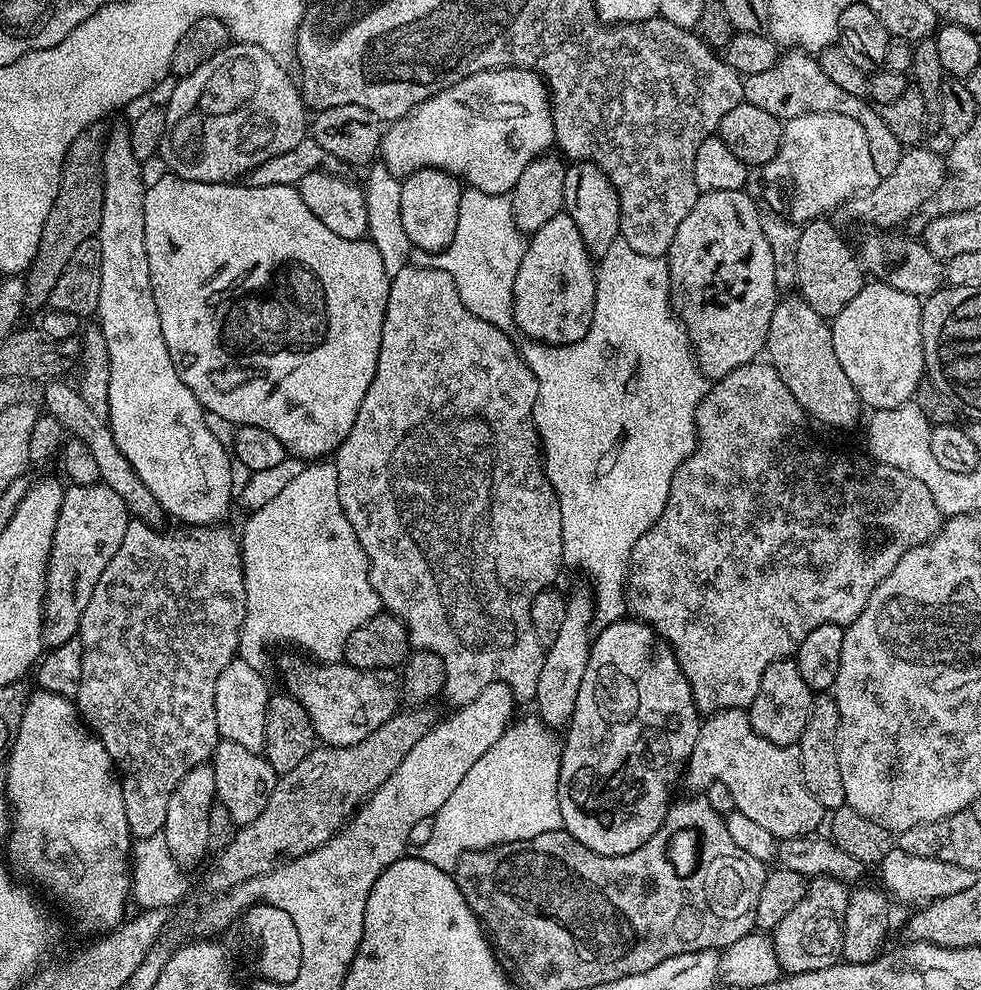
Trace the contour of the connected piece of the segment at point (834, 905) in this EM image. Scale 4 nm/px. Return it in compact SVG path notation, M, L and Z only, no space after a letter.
M817 876L809 883L802 902L798 902L798 906L794 906L794 910L790 910L770 932L781 973L826 970L841 959L848 893L846 885L832 876Z

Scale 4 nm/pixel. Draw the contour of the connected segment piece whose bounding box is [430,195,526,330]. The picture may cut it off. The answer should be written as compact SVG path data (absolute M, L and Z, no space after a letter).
M507 195L499 200L484 200L484 204L458 206L458 230L448 248L431 257L431 267L446 270L458 286L458 298L482 322L505 330L513 327L512 303L514 302L514 278L518 278L518 266L522 266L525 233L520 232L512 213L512 201Z

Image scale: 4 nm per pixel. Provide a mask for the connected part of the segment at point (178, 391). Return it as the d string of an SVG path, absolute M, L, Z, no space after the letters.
M113 127L108 133L108 141L104 144L104 206L98 233L98 239L102 246L102 287L98 293L98 306L95 310L100 329L106 338L108 357L110 358L110 386L108 387L108 415L106 419L114 434L114 442L118 444L118 450L122 450L122 454L126 454L126 462L130 462L130 466L136 471L138 478L142 478L142 482L146 482L146 488L153 492L157 502L168 516L170 514L181 520L184 523L181 525L184 526L216 526L223 521L220 519L231 510L232 498L234 502L234 492L232 496L232 464L234 465L234 460L229 449L227 452L223 442L208 429L209 417L206 415L206 409L200 405L200 399L192 393L190 386L186 386L186 382L182 382L182 378L170 358L170 350L166 350L166 338L162 338L162 322L158 318L158 306L154 302L154 290L150 286L150 266L146 258L146 234L144 233L146 179L144 180L144 172L140 168L143 168L142 161L134 158L129 129L127 127Z

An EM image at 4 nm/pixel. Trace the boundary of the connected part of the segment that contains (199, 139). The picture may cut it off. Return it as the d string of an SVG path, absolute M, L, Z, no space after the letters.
M229 43L210 62L198 66L189 76L177 79L176 89L163 109L164 139L158 149L168 163L167 171L194 182L226 184L247 177L248 173L262 166L286 150L294 150L298 142L306 139L310 116L304 113L306 100L301 89L288 77L281 61L276 60L265 48L253 44Z

